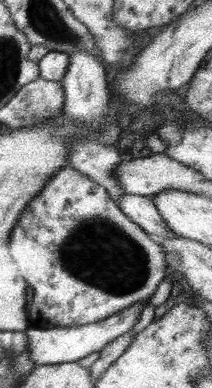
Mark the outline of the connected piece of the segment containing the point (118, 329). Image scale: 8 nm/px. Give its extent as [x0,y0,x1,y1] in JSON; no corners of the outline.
[24,301,148,365]

